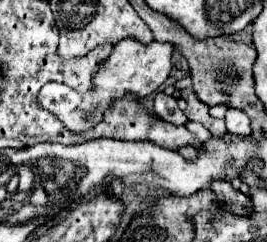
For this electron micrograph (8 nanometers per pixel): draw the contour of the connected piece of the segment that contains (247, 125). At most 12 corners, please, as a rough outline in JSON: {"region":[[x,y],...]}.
{"region":[[229,109],[227,131],[235,135],[251,133],[251,119],[243,109]]}

